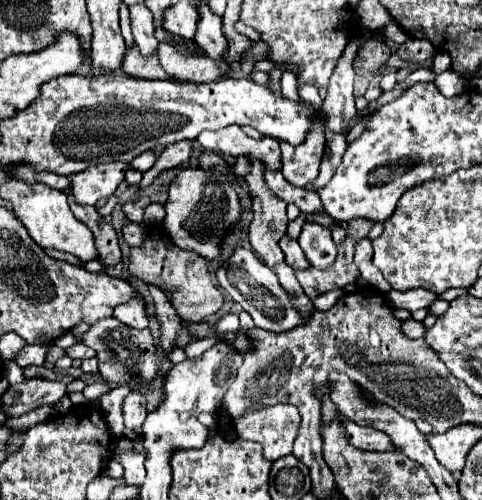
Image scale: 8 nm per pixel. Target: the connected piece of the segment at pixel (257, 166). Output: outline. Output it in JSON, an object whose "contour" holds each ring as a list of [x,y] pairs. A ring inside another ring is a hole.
{"contour":[[[246,154],[246,158],[248,158],[250,166],[252,166],[250,172],[248,172],[248,176],[246,176],[246,184],[248,184],[248,190],[252,194],[252,210],[254,210],[254,220],[252,220],[250,230],[248,230],[250,244],[252,244],[254,252],[264,260],[264,264],[276,272],[276,276],[280,278],[280,284],[284,284],[284,288],[288,288],[288,292],[296,294],[296,304],[300,304],[300,308],[308,308],[308,312],[314,312],[312,302],[302,294],[302,288],[300,288],[300,284],[298,284],[298,280],[294,276],[294,270],[288,268],[288,264],[284,260],[284,254],[282,254],[282,250],[278,246],[278,240],[280,240],[280,236],[284,236],[286,224],[288,224],[286,202],[280,200],[280,198],[276,198],[272,192],[268,192],[268,186],[264,182],[264,170],[266,170],[266,166],[258,158],[254,158],[250,154]]]}

